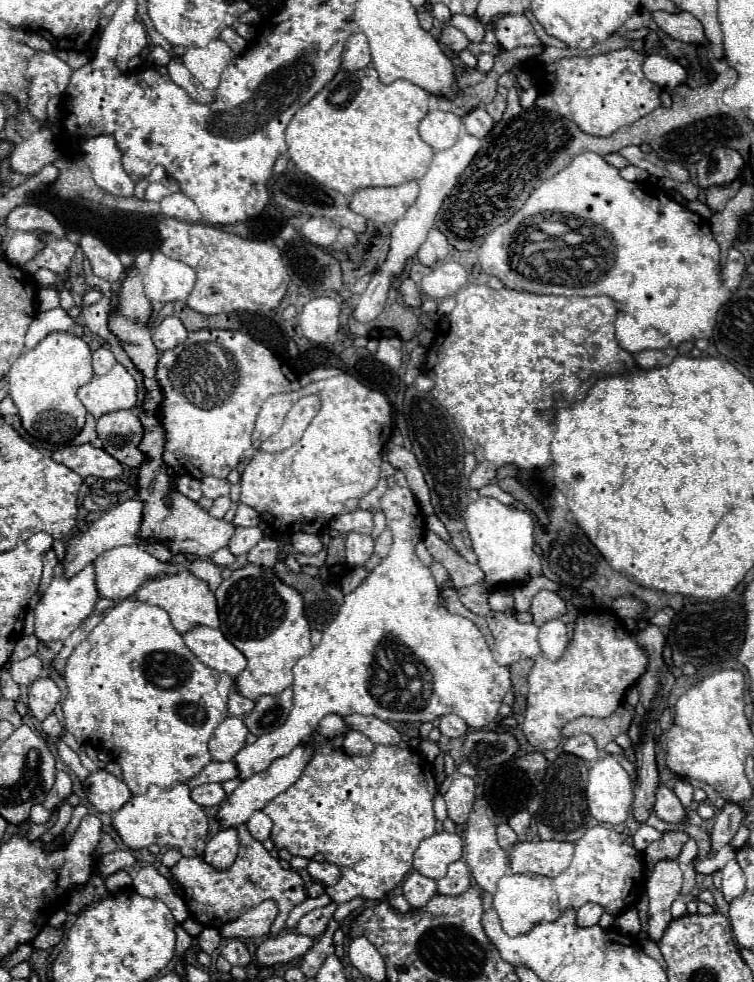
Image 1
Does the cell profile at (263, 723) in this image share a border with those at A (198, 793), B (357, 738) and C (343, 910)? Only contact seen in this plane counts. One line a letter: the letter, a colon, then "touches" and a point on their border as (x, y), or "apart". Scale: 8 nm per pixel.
A: apart
B: apart
C: apart

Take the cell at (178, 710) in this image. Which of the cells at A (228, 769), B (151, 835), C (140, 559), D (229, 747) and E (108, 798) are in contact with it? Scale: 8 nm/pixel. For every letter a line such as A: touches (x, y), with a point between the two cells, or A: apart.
A: touches (199, 772)
B: touches (159, 786)
C: touches (124, 599)
D: touches (210, 737)
E: touches (127, 786)

